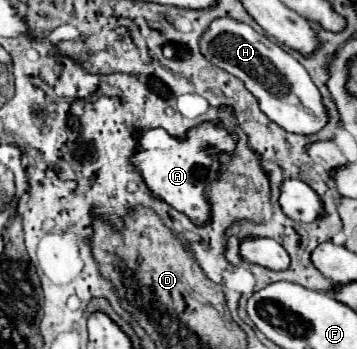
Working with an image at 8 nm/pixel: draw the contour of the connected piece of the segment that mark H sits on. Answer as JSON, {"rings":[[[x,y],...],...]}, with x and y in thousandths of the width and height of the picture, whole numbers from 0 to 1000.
{"rings":[[[636,52],[602,57],[563,109],[563,149],[602,189],[681,229],[725,287],[725,304],[754,332],[754,344],[765,344],[804,378],[877,390],[916,361],[916,309],[905,304],[899,264],[866,223],[860,201],[782,126],[714,92],[703,74]]]}

